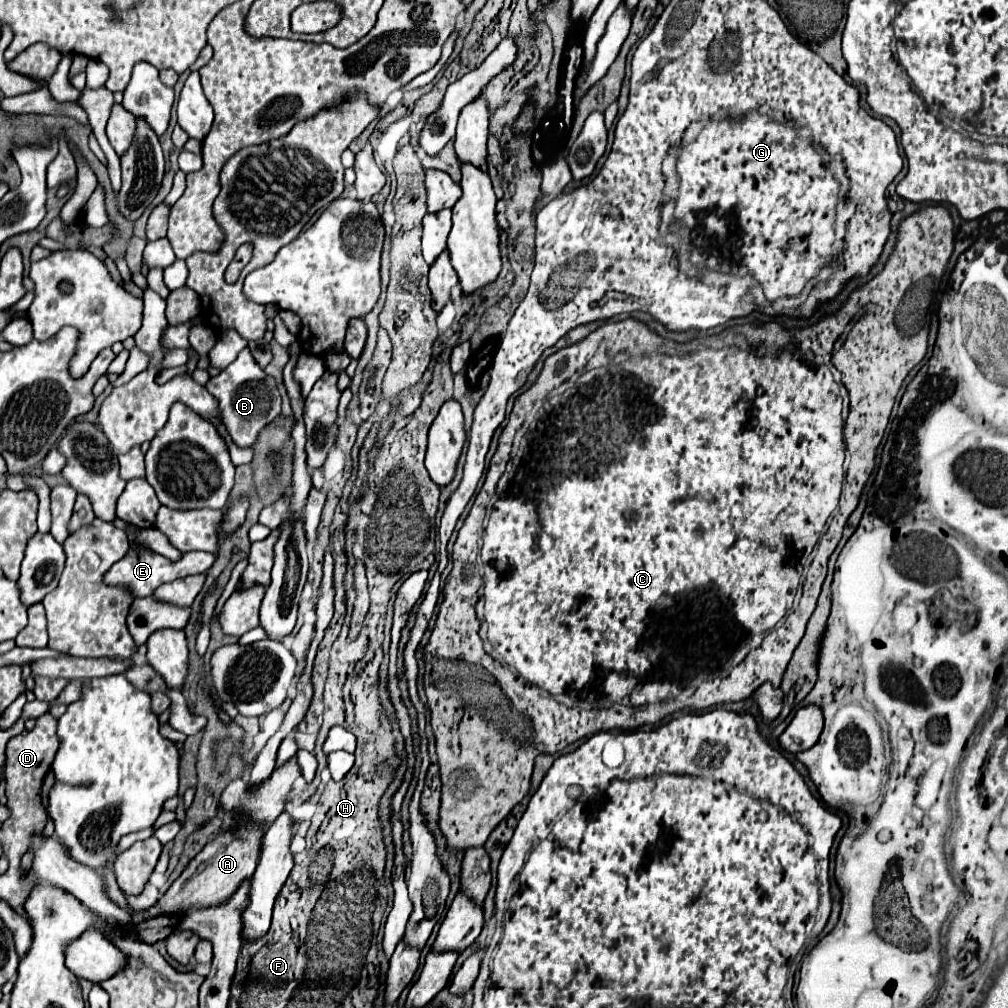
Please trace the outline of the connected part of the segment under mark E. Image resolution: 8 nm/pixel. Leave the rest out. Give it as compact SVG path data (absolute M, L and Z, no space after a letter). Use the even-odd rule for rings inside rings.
M135 545L129 547L125 559L119 559L107 573L105 573L105 583L107 585L115 585L115 587L125 587L133 597L149 597L153 595L153 591L165 583L165 581L175 581L175 579L183 579L187 575L197 575L197 573L205 573L211 565L215 563L215 555L213 553L205 553L205 551L187 551L181 555L181 559L171 561L147 547Z

